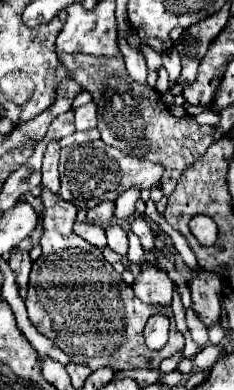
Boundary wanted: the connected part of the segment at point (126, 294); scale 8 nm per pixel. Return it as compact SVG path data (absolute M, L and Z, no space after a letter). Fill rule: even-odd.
M42 188L42 202L44 202L44 234L40 240L42 254L32 264L30 272L30 284L28 284L28 296L26 296L26 308L28 318L38 328L40 334L50 338L64 354L70 356L74 364L88 366L90 370L108 366L112 370L128 370L128 368L158 368L164 358L174 356L176 352L182 352L184 348L184 336L174 328L174 314L170 306L148 306L140 302L140 298L134 296L132 288L124 280L116 280L116 270L112 264L102 260L102 252L98 248L86 248L86 240L82 240L78 234L74 234L72 226L76 222L76 208L74 204L64 202L58 194L52 194L50 190ZM154 314L166 314L172 322L170 328L170 340L162 350L148 350L144 344L144 324L148 316Z

